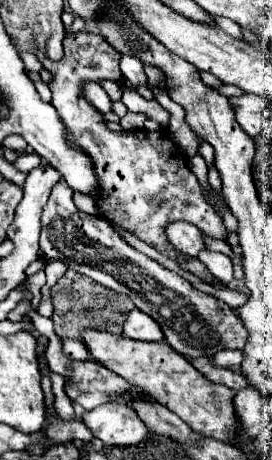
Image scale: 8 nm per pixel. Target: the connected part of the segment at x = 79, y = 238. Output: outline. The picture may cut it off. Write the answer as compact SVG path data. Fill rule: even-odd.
M64 180L52 188L50 200L42 210L40 252L46 260L62 260L70 270L86 274L94 282L130 296L138 310L160 324L166 342L180 354L204 356L224 348L242 350L250 338L250 332L246 332L246 326L226 302L196 290L180 274L170 272L156 260L136 252L120 238L108 220L78 210L72 200L72 190Z

